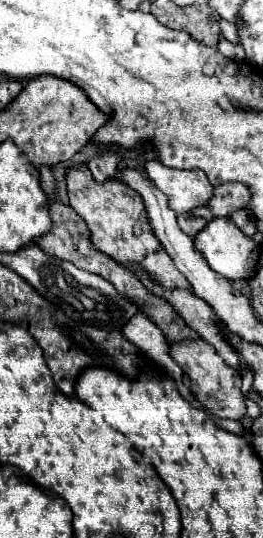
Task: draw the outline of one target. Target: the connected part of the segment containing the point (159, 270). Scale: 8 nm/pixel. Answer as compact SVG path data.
M85 163L67 169L67 193L69 193L69 205L87 223L91 231L91 241L99 251L111 255L113 259L117 259L127 267L131 263L143 263L143 267L151 271L153 279L157 279L165 287L191 289L187 279L183 279L183 273L175 267L175 263L171 263L171 257L163 251L161 243L155 239L147 223L145 207L143 201L139 199L139 193L135 193L131 187L127 187L117 179L107 179L103 183L95 181Z

